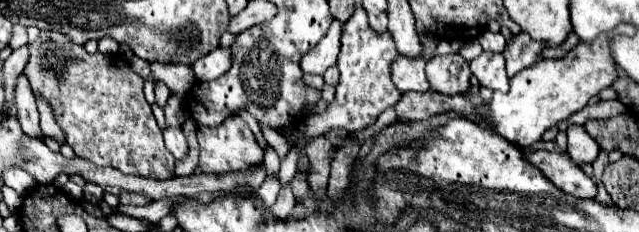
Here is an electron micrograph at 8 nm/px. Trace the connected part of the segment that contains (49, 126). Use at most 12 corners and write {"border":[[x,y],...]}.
{"border":[[36,96],[40,127],[43,135],[65,141],[63,131],[55,123],[51,107]]}

